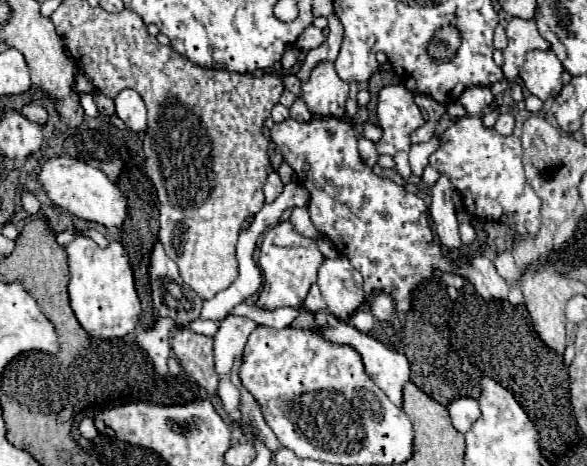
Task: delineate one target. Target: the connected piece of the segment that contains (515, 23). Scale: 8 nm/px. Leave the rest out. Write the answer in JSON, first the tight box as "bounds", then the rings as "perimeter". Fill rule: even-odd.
{"bounds":[503,17,549,79],"perimeter":[[[513,17],[507,25],[507,39],[509,45],[503,51],[505,63],[503,63],[503,75],[505,79],[515,79],[519,75],[519,69],[525,61],[525,53],[533,51],[533,49],[549,49],[547,41],[539,35],[537,25],[533,19],[519,19]]]}

